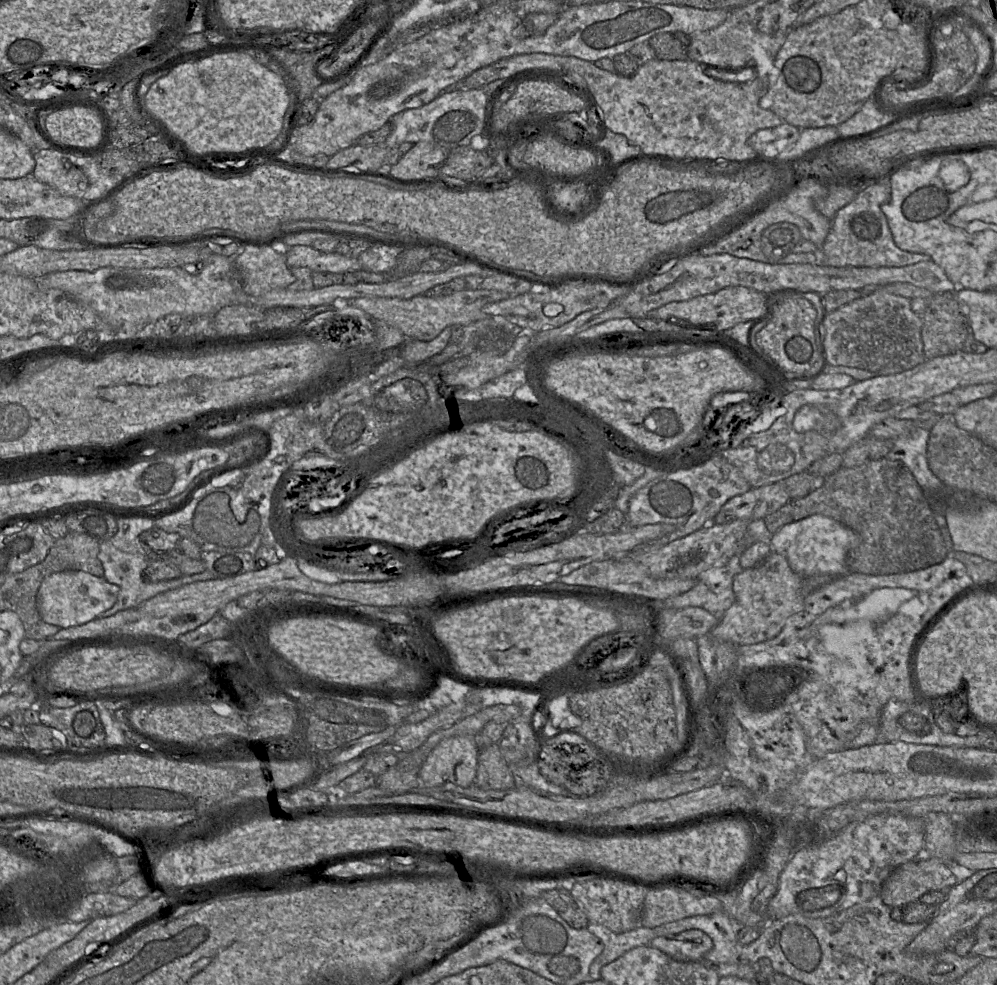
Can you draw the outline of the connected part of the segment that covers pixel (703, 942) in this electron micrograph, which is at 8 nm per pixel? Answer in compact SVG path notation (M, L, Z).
M691 929L678 934L657 937L650 942L650 946L675 960L698 962L712 950L713 941L703 931Z

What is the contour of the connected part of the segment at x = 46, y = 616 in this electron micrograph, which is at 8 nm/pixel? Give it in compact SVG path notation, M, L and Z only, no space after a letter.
M64 570L46 576L37 592L36 607L42 620L60 628L69 628L85 624L110 609L116 602L119 586L109 583L103 576L96 577L80 570Z

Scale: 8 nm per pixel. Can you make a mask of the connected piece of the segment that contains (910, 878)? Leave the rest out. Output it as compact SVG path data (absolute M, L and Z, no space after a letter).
M913 859L891 872L879 896L890 908L905 907L929 891L948 891L956 884L956 876L941 860Z

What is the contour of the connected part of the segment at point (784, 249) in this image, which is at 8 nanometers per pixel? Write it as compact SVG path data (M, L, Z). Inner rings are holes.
M787 222L776 223L762 233L761 250L767 263L778 264L801 240L803 239L798 227Z

